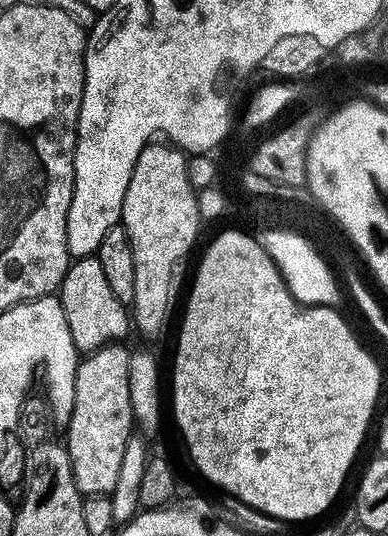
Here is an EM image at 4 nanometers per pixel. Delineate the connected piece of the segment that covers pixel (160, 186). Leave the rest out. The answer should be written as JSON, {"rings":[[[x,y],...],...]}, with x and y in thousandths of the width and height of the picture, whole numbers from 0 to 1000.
{"rings":[[[441,267],[387,269],[366,282],[325,356],[314,418],[345,461],[345,606],[371,629],[420,625],[443,576],[443,515],[515,442],[510,356],[492,345],[485,308],[472,278]]]}

